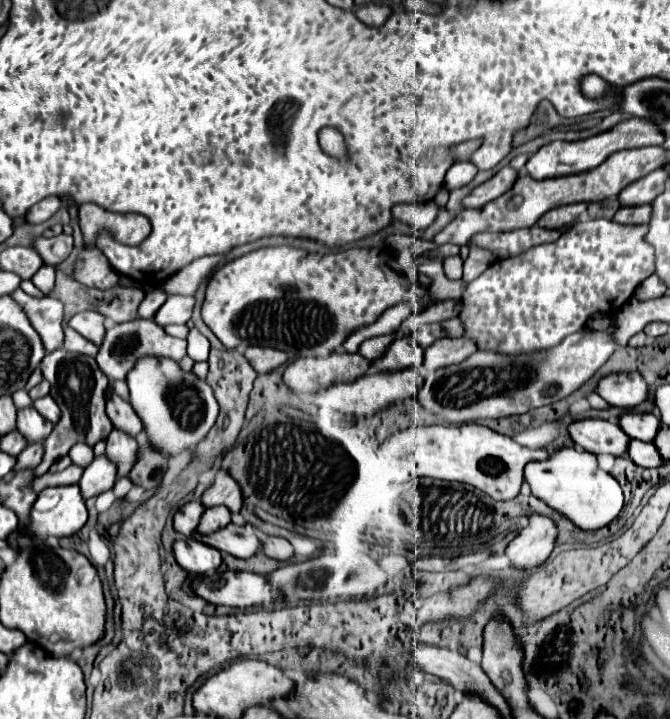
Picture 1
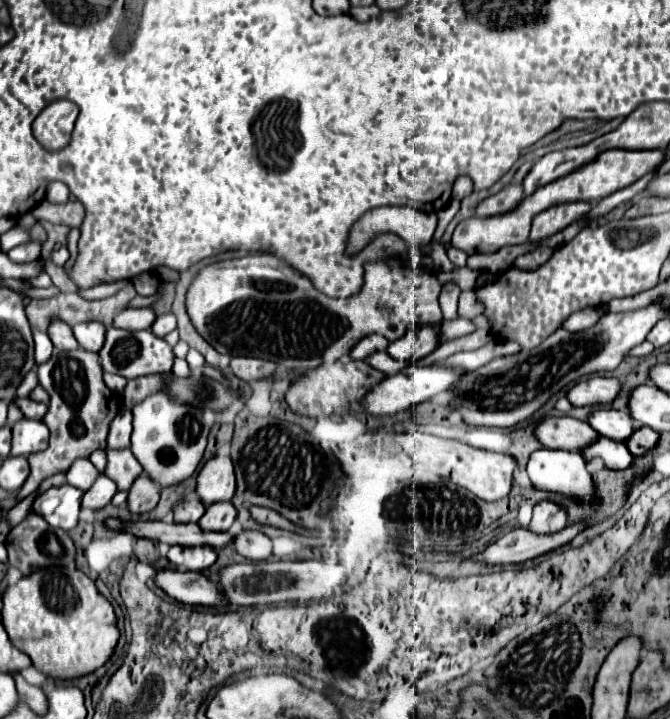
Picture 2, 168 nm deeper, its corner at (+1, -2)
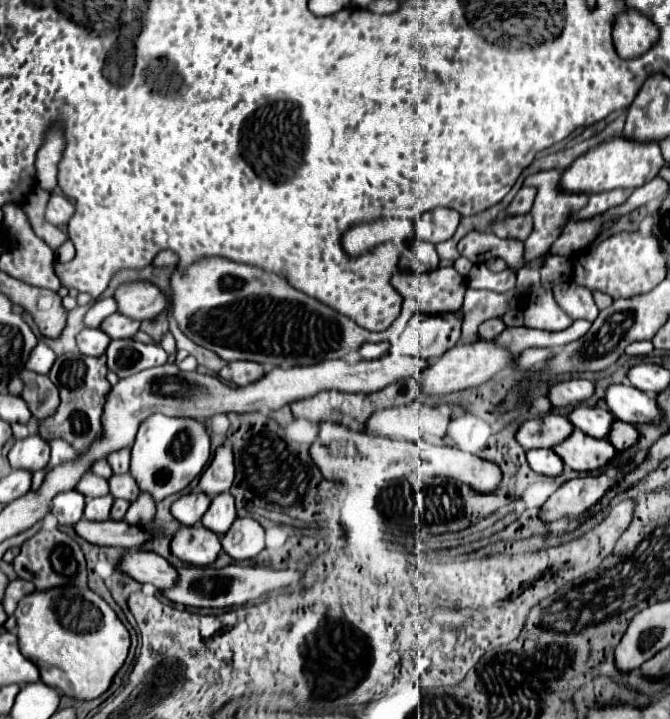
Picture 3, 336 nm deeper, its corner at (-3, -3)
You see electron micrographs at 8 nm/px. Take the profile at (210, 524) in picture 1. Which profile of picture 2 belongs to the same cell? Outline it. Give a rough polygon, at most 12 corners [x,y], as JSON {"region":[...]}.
{"region":[[232,502],[206,508],[200,528],[212,532],[230,530],[236,520]]}

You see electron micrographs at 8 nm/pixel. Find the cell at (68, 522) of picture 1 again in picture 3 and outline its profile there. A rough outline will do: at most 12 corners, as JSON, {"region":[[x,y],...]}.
{"region":[[60,493],[52,501],[58,523],[74,525],[84,513],[84,495]]}

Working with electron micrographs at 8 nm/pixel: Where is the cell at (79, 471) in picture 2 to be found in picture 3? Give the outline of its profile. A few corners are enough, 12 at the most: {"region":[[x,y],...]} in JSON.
{"region":[[92,471],[80,479],[76,491],[88,499],[110,493],[108,481]]}

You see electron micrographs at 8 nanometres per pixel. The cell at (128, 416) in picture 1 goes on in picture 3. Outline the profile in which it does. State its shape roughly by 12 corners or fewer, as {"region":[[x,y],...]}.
{"region":[[130,449],[108,455],[114,475],[128,473]]}

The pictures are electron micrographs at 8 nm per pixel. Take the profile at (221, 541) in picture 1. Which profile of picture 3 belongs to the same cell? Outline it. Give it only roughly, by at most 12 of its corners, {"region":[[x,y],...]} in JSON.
{"region":[[124,521],[74,525],[78,537],[98,547],[130,549],[150,539]]}

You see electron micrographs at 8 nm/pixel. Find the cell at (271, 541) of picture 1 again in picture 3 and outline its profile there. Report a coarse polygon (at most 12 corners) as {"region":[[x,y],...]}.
{"region":[[238,517],[222,537],[236,561],[264,549],[262,525]]}

